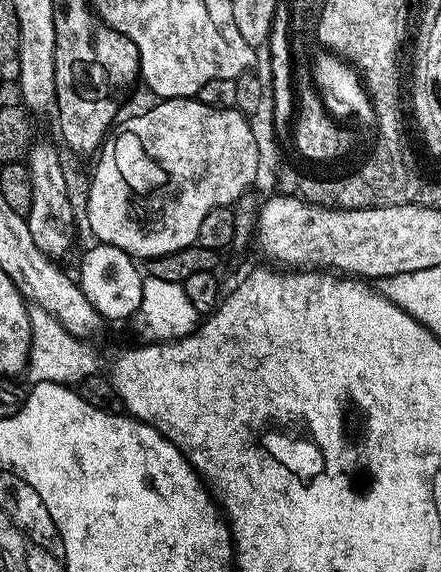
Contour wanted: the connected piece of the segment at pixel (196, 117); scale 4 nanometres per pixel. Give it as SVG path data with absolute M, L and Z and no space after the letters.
M196 98L161 100L157 102L154 108L149 108L146 112L141 112L138 116L133 116L130 120L125 120L121 125L119 124L112 129L111 135L102 143L99 149L99 155L96 157L96 159L98 158L97 165L93 168L93 181L89 184L89 201L85 204L85 212L89 215L89 228L97 235L96 239L102 244L115 246L134 258L142 258L141 256L152 258L163 254L171 254L171 250L179 250L180 248L186 248L189 244L197 243L199 226L202 225L203 218L214 207L230 207L234 205L236 200L248 193L254 185L256 162L258 161L255 139L254 135L251 134L251 126L246 115L238 112L235 107L213 108L210 104L202 104Z

